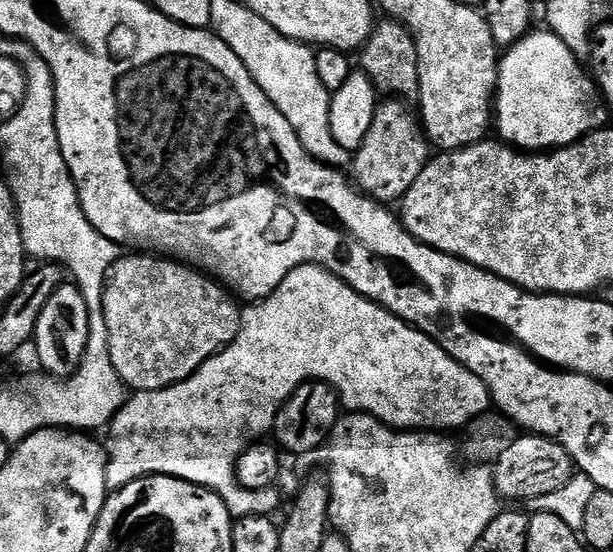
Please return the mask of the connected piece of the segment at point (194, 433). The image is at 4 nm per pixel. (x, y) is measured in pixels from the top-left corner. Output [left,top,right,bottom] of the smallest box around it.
[106,265,493,520]

